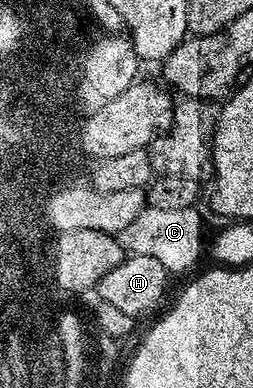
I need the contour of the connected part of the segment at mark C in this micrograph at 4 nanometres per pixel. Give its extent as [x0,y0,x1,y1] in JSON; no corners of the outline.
[118,206,206,274]

